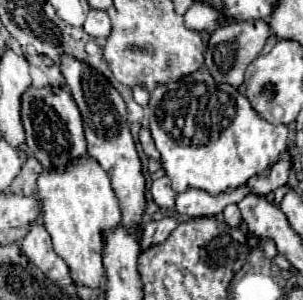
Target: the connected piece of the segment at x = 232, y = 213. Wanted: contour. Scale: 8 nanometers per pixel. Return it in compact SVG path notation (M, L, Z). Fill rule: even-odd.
M231 204L231 206L227 206L225 210L223 210L223 218L225 218L225 222L231 226L231 228L239 228L241 226L241 214L239 214L239 208L235 206L235 204Z

